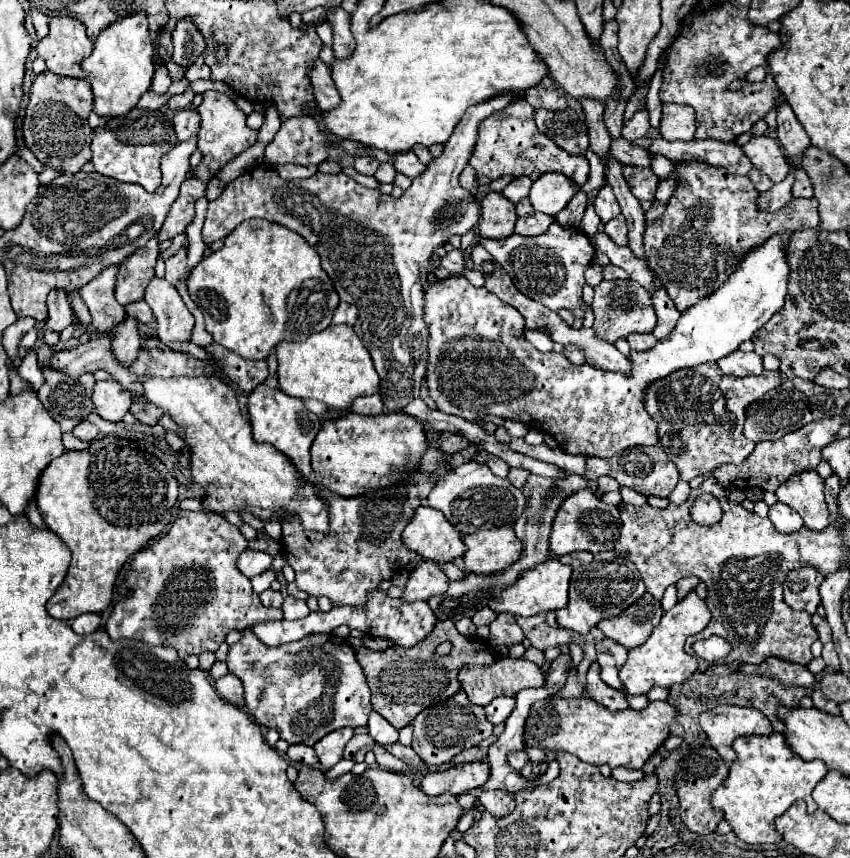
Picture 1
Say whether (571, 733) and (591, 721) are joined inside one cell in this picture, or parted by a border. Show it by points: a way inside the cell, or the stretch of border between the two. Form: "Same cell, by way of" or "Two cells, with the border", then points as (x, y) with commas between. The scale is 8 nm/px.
Same cell, by way of (580, 738)

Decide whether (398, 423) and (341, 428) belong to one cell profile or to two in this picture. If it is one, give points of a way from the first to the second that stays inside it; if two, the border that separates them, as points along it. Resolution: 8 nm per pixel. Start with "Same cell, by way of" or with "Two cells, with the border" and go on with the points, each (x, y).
Same cell, by way of (347, 424)

